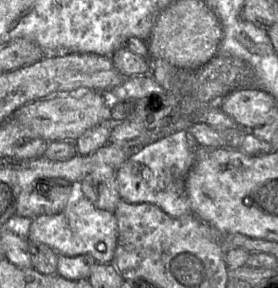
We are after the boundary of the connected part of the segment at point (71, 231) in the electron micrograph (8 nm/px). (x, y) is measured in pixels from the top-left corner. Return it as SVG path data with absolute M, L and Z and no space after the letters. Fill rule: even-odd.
M78 194L60 213L32 218L26 238L46 244L59 255L90 255L97 263L108 264L112 262L117 247L118 224L113 212L96 208L86 197Z

